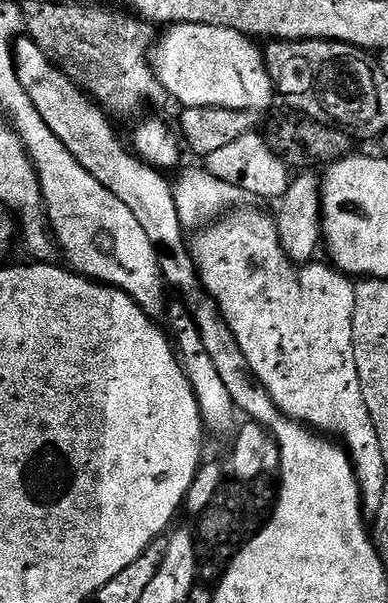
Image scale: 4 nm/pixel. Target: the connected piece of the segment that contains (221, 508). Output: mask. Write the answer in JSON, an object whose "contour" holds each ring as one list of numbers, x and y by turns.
{"contour":[[269,478,260,480,234,479,232,483,222,483,215,498,211,498,207,510,196,521,197,571,202,581,220,581,233,561,234,550,244,548,268,524,269,518,273,514,278,493,274,481,272,484]]}

